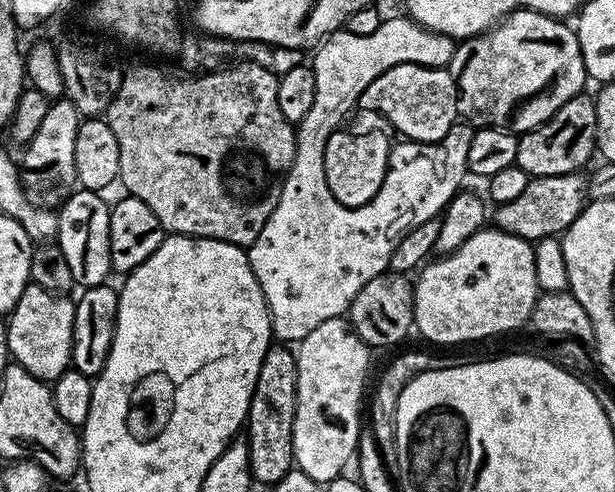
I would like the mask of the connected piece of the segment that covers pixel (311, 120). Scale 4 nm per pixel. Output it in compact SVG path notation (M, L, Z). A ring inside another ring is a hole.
M407 16L385 17L378 32L370 32L370 36L354 36L341 29L319 43L316 59L310 62L316 73L314 104L298 123L294 164L284 181L278 208L270 212L266 228L246 250L272 316L272 333L281 343L299 344L318 324L347 315L354 296L374 276L388 270L394 248L408 231L437 217L461 189L474 133L468 124L454 125L444 139L434 143L401 141L400 158L386 162L388 186L368 210L356 210L350 204L340 210L332 202L332 194L324 186L324 170L320 170L324 134L337 133L336 125L354 110L372 81L390 67L407 62L447 67L456 46L453 39L427 30Z

